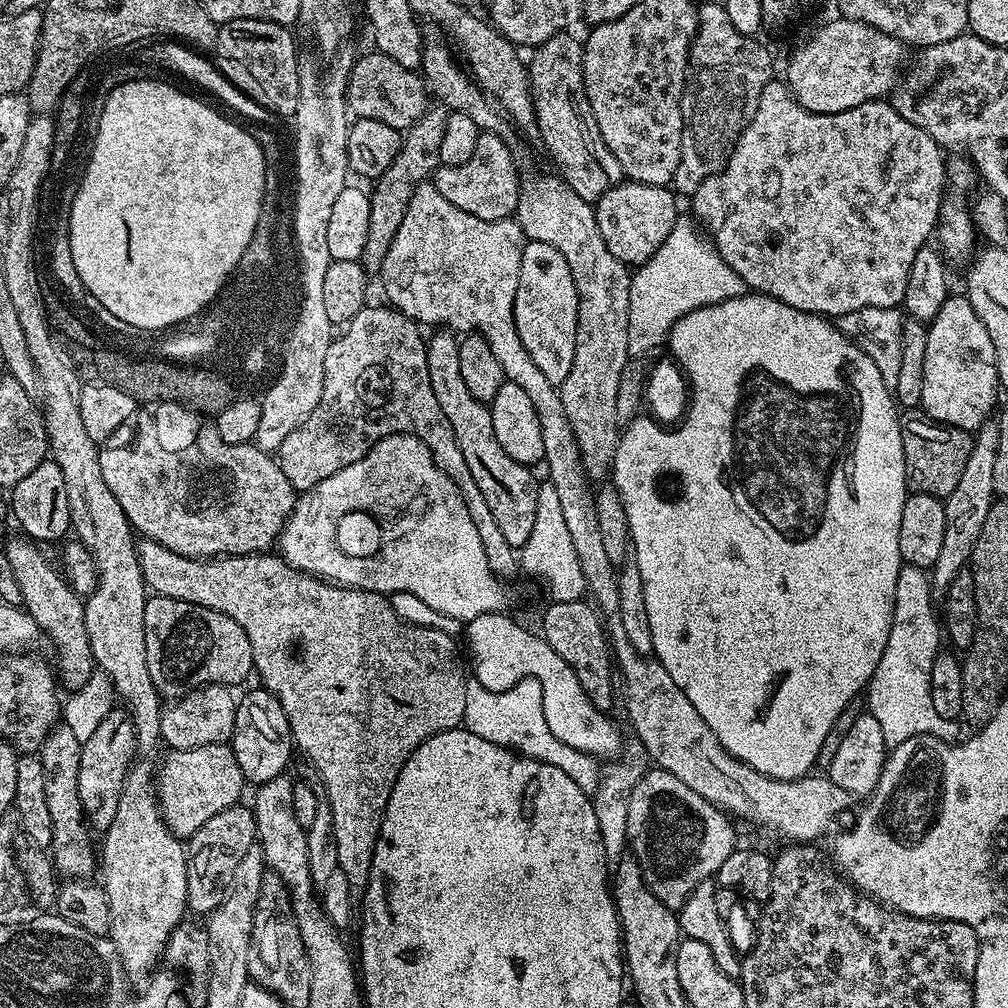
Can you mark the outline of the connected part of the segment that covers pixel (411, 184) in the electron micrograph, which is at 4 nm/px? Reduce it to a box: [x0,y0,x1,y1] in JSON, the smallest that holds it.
[359,106,449,274]

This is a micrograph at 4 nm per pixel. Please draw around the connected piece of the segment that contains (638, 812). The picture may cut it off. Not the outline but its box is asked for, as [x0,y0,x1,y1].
[626,767,737,910]

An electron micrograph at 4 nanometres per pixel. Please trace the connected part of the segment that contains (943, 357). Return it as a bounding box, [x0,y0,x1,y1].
[920,294,1001,434]

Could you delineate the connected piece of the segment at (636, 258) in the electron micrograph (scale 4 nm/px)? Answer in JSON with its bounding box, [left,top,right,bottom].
[594,179,678,266]

